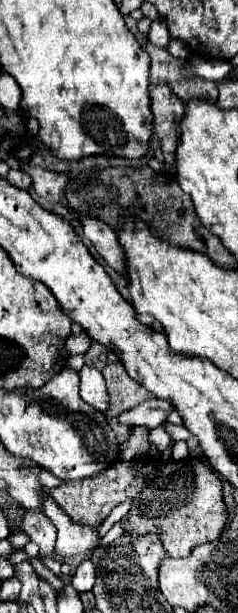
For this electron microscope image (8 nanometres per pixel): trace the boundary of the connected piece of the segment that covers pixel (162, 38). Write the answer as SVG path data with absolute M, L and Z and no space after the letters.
M157 17L153 23L151 23L151 29L149 29L149 41L157 47L165 47L169 41L171 41L171 33L167 29L167 23Z

